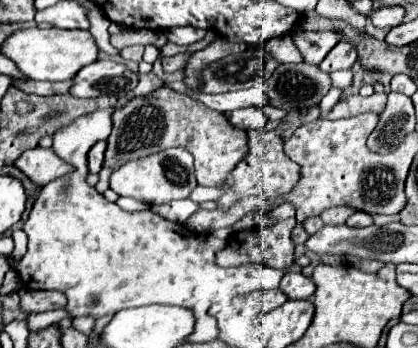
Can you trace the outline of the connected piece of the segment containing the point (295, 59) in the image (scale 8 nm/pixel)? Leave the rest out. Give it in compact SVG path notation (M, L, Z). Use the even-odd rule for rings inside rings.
M290 35L274 37L268 43L264 43L262 49L276 55L276 59L280 59L280 63L300 63L300 61L304 61L298 47L294 47L294 41L292 41Z

